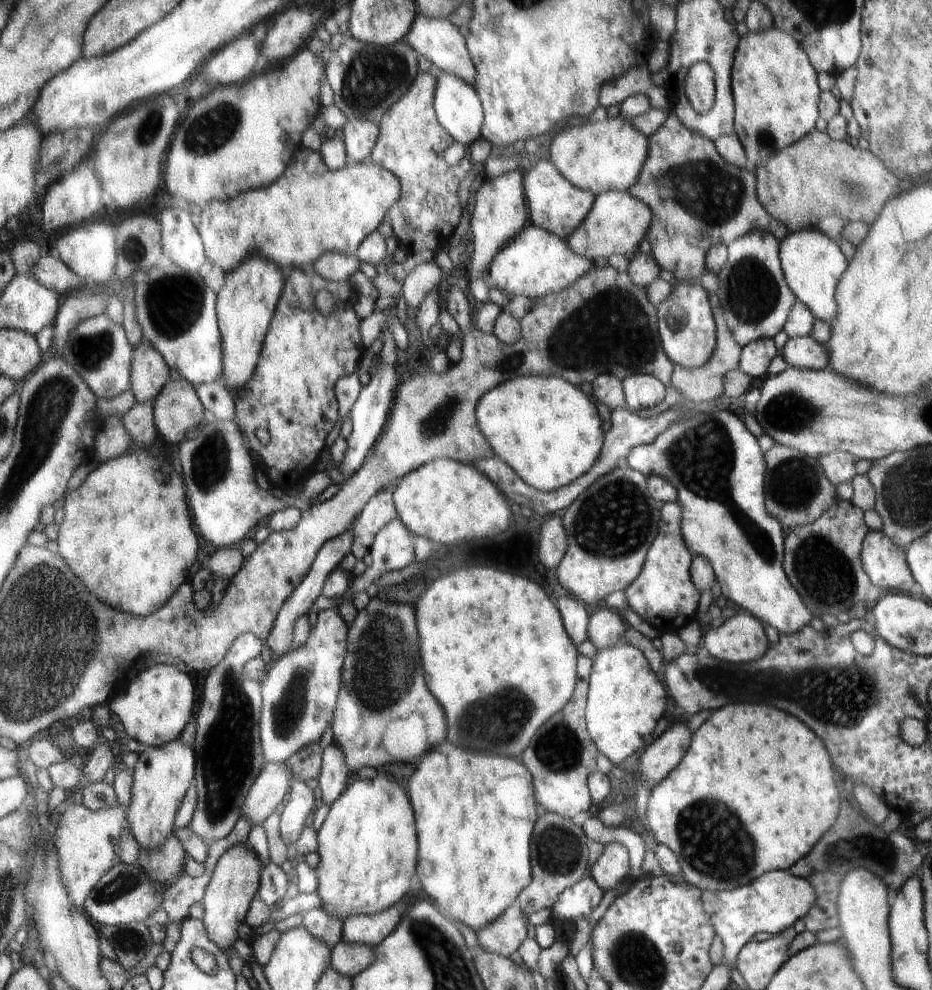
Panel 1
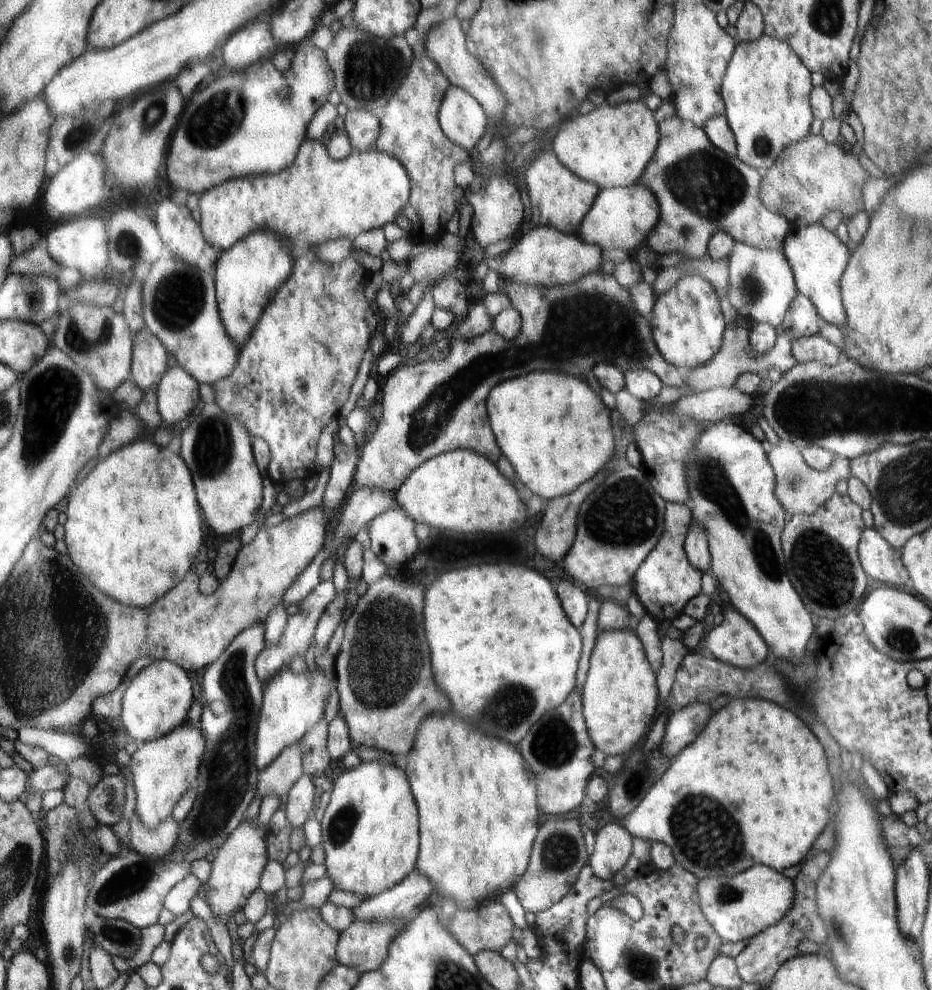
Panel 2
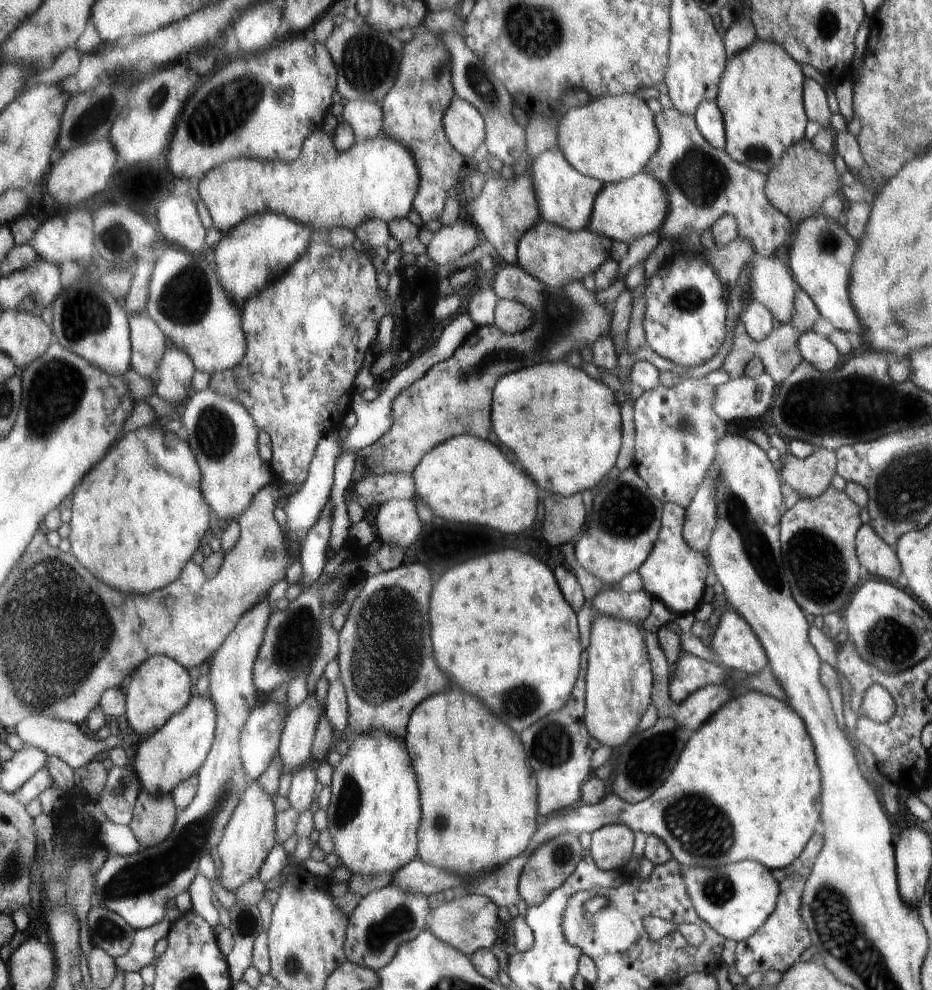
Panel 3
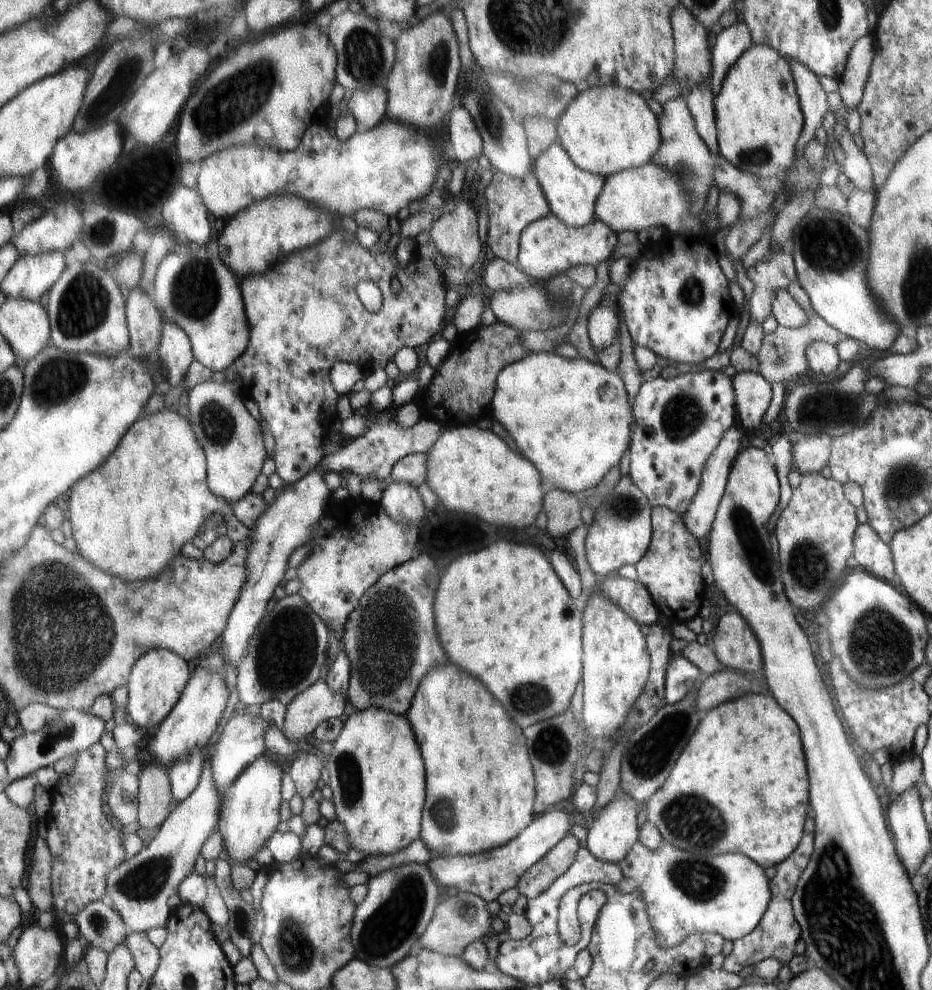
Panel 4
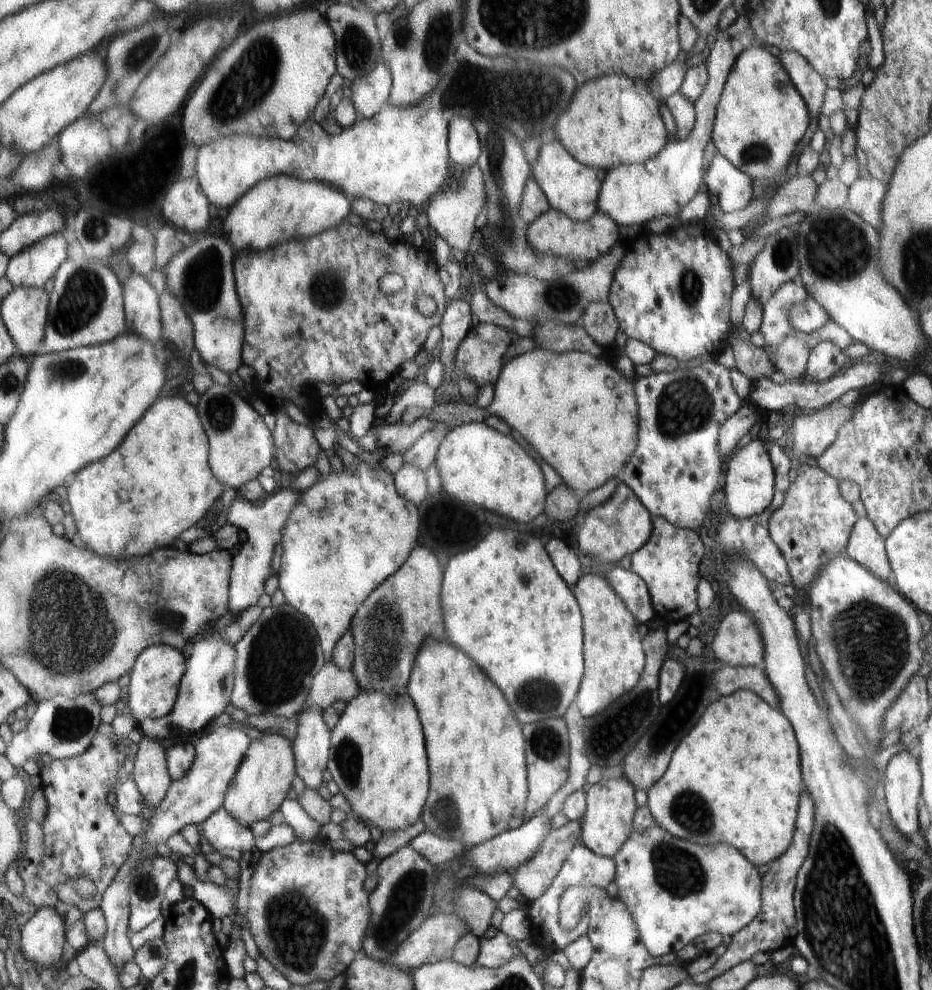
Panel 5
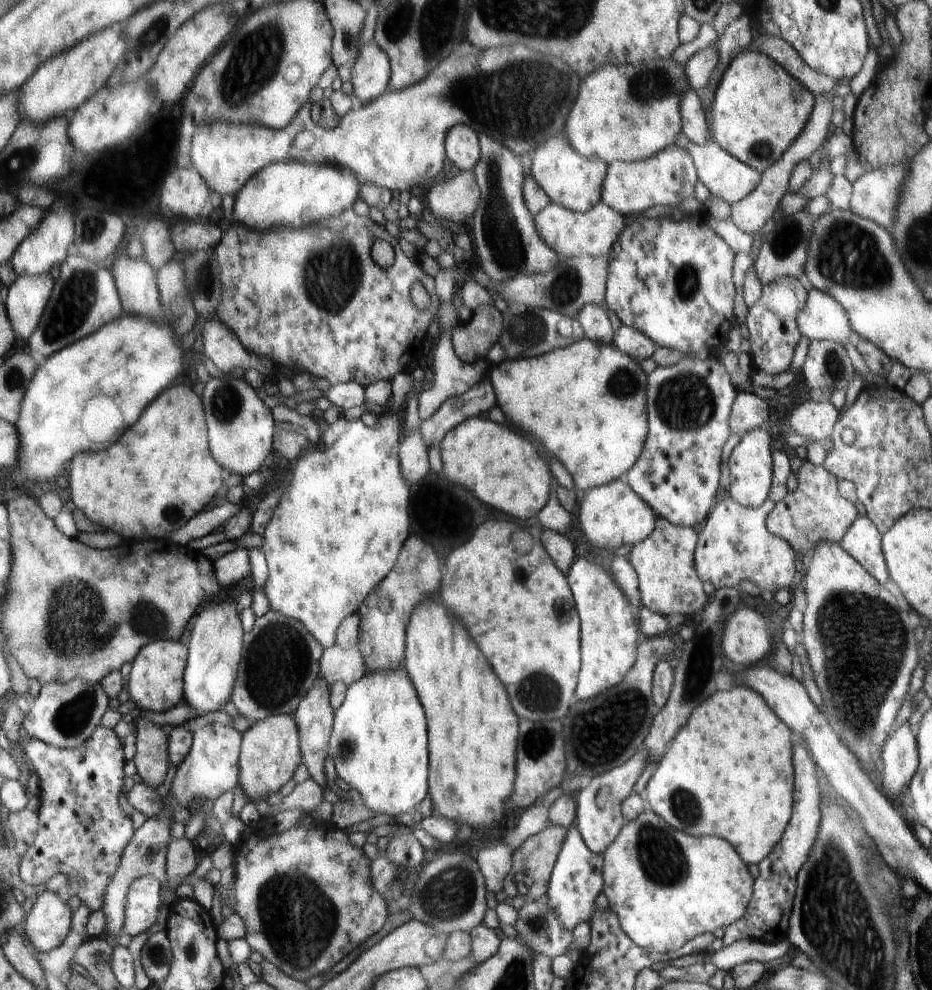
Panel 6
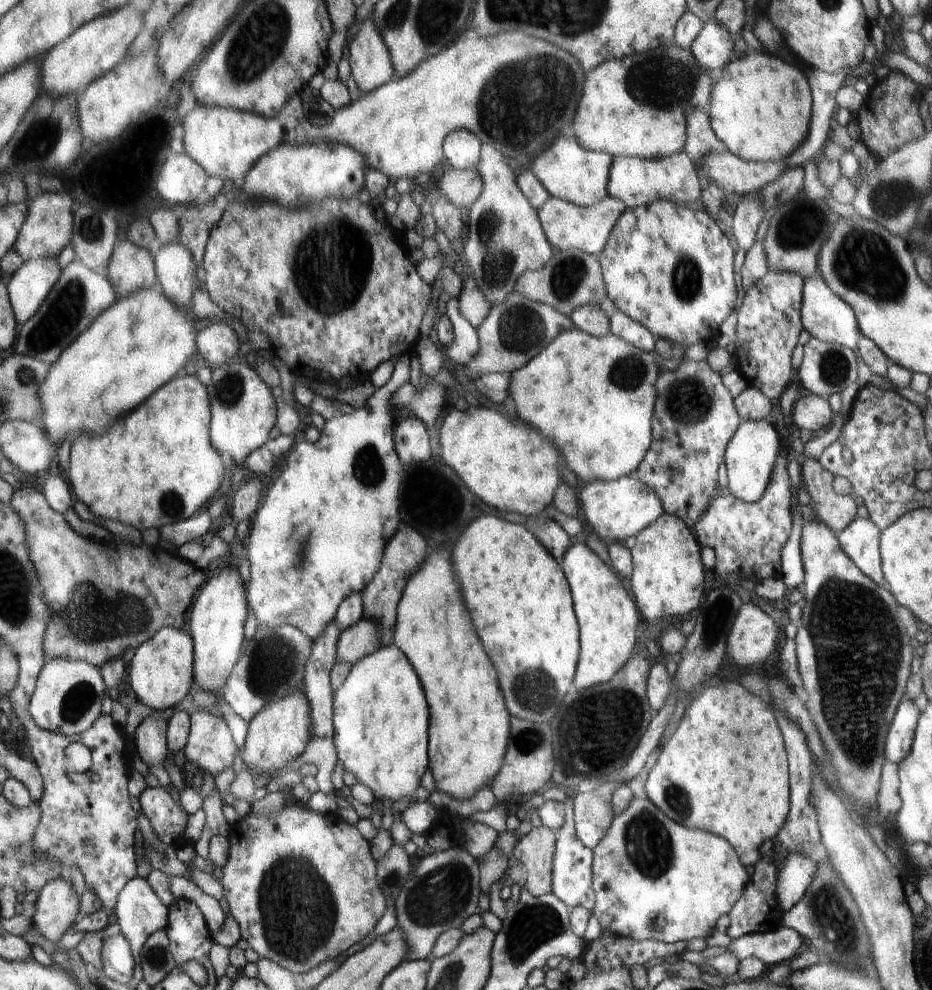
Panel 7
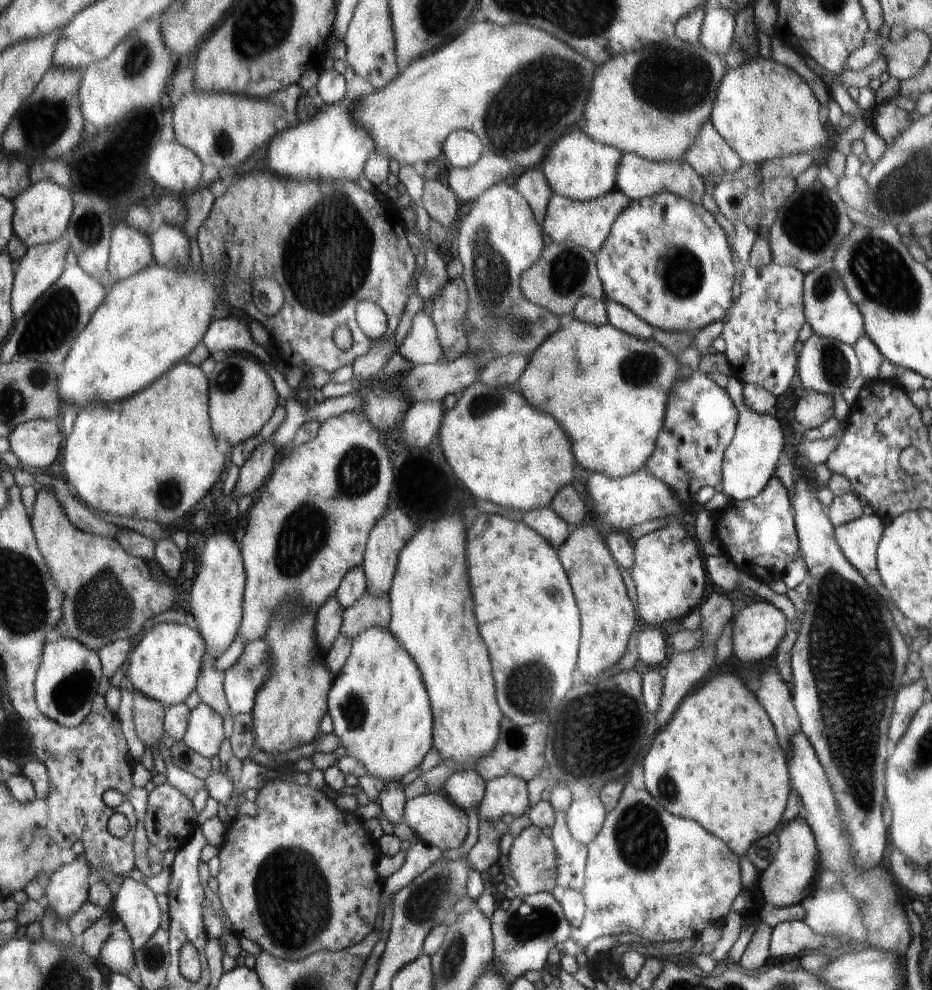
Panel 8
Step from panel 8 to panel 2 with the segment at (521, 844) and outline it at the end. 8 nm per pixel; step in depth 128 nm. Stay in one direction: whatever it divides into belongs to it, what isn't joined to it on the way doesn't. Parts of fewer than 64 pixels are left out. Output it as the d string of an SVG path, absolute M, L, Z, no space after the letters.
M545 817L542 832L538 832L538 844L534 844L534 860L530 860L528 871L513 887L525 912L536 915L546 911L570 891L580 870L589 863L584 832L581 821L576 817L560 820Z

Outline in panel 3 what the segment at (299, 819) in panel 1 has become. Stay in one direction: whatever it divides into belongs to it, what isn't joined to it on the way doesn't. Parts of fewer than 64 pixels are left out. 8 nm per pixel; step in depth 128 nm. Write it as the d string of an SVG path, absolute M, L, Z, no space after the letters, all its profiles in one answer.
M312 762L301 767L296 774L291 775L292 786L288 790L288 802L291 808L300 814L311 808L320 783L317 779L316 767Z

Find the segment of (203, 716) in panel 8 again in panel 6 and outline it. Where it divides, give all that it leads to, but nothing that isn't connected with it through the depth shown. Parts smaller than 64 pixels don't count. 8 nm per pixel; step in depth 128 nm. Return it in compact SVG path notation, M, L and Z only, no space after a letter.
M213 723L194 732L195 740L190 756L180 764L171 787L172 798L188 810L203 808L204 803L216 803L220 796L234 792L241 782L242 732L230 726Z

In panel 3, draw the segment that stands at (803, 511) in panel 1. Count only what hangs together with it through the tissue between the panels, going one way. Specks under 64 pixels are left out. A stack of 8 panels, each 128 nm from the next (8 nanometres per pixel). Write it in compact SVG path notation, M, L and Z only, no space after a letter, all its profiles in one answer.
M813 445L813 453L807 457L800 453L787 452L780 460L780 478L782 482L797 492L802 498L813 499L828 490L832 477L837 472L837 455L828 449Z

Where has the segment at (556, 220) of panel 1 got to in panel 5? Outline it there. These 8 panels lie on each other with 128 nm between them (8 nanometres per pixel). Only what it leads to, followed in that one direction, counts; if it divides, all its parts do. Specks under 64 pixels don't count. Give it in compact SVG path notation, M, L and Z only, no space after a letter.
M557 138L540 146L538 159L533 166L534 180L545 193L551 208L560 210L566 216L581 222L586 222L598 212L601 185L608 174L604 169L581 164Z

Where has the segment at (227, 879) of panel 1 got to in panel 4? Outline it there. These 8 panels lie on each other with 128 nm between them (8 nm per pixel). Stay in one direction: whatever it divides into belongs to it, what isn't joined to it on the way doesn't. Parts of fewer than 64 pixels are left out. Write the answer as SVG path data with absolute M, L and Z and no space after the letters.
M268 753L254 760L254 763L242 772L240 778L225 794L220 830L226 838L226 853L238 864L247 864L248 860L273 837L281 822L279 809L283 801L281 787L284 771L267 755Z

